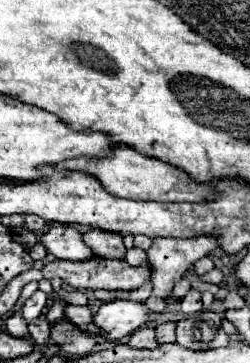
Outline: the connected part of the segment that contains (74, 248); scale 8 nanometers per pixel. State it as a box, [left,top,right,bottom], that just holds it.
[38,224,94,262]

